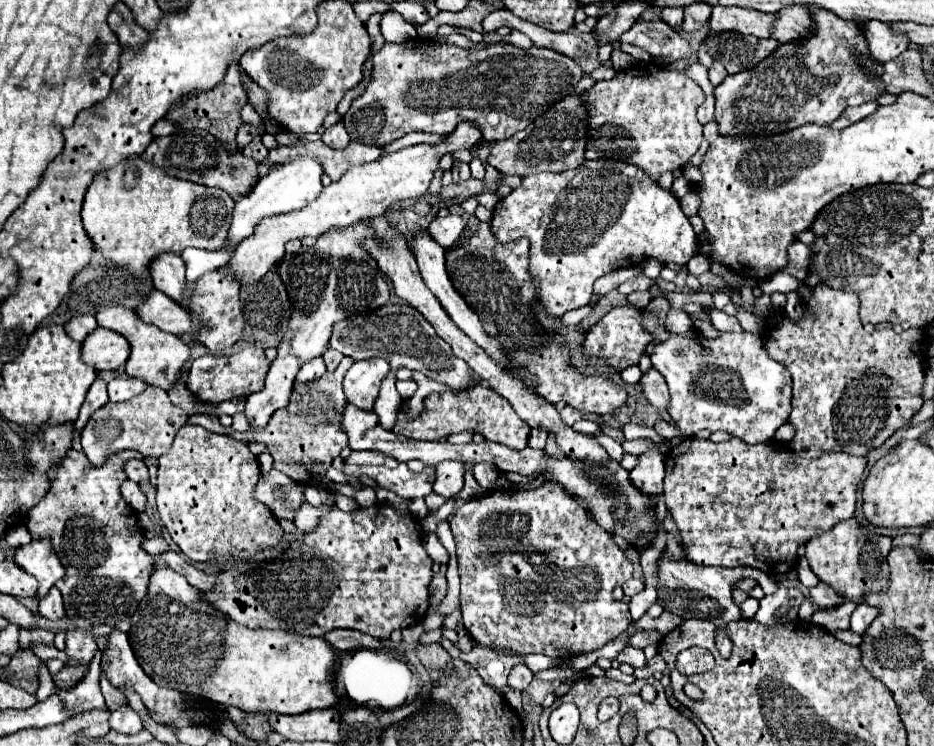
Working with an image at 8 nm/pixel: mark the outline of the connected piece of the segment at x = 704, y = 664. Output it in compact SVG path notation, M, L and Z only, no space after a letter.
M688 648L678 654L676 658L676 670L692 676L692 674L704 674L714 668L714 658L704 648Z

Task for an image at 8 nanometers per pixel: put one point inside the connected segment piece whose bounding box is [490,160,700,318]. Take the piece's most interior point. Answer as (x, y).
(583, 223)

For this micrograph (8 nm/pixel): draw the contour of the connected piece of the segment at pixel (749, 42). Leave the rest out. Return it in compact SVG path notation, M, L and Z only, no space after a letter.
M722 32L722 36L708 36L706 46L708 46L708 54L712 58L720 60L724 64L724 68L728 70L728 74L738 74L742 70L754 68L758 62L762 62L766 56L770 56L780 46L780 42L776 38L754 42L754 36L740 36L738 32Z

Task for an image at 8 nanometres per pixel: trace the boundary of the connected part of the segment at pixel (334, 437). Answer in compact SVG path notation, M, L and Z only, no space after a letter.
M346 356L334 372L326 372L322 378L312 380L310 383L295 385L288 406L276 410L266 428L262 428L260 432L254 430L254 440L260 440L268 446L268 450L274 458L274 468L284 472L286 476L292 476L292 480L296 480L300 484L316 486L326 492L342 490L346 494L344 486L340 488L340 484L334 484L334 482L330 482L326 478L318 478L318 476L326 476L328 468L332 466L332 460L346 446L346 434L340 430L342 412L346 408L342 380L344 380L346 370L352 364L354 364L354 360Z

